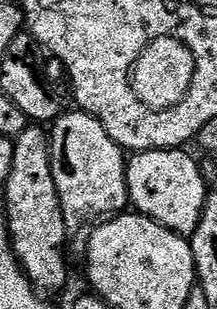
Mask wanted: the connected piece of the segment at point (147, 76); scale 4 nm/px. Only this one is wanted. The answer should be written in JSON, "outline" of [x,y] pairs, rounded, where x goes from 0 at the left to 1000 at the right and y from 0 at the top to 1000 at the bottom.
{"outline":[[[825,100],[742,107],[668,133],[631,184],[585,210],[576,282],[604,294],[613,320],[705,372],[760,372],[825,353],[880,307],[889,269],[908,262],[926,204],[889,152],[834,120]]]}

